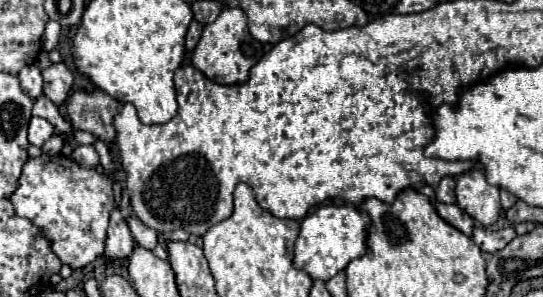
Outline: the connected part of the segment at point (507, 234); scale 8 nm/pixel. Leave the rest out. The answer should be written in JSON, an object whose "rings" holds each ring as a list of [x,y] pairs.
{"rings":[[[477,226],[473,230],[473,242],[487,254],[493,254],[493,252],[505,248],[515,236],[517,234],[515,234],[513,226],[507,226],[507,228],[501,228],[501,230],[489,230],[489,228]]]}

